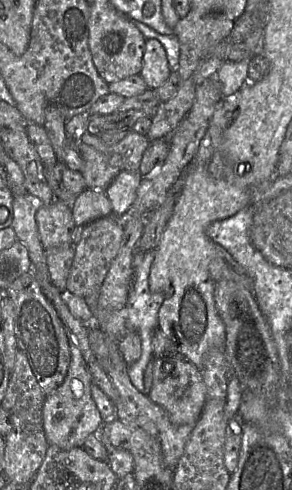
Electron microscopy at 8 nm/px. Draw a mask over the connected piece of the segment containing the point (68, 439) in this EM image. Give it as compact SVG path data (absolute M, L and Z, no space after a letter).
M71 339L71 364L64 382L46 397L42 408L43 428L50 445L63 450L82 447L85 439L101 428L103 419L92 398L91 387L95 385L88 363L83 353L74 345Z

